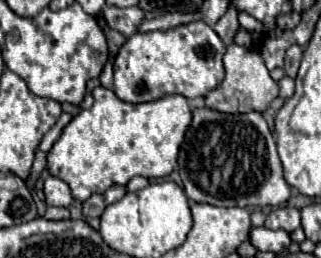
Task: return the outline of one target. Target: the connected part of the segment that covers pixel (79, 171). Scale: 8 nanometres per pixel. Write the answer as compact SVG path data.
M97 87L93 89L93 105L91 109L79 111L71 123L63 129L59 141L53 145L53 149L47 155L47 169L51 175L63 179L77 201L89 199L93 193L103 195L113 185L127 185L127 181L135 175L157 179L167 177L173 167L177 165L177 153L181 147L181 141L185 139L185 133L189 129L189 121L193 121L193 109L189 105L187 97L181 95L167 95L157 101L133 105L121 101L111 89Z

